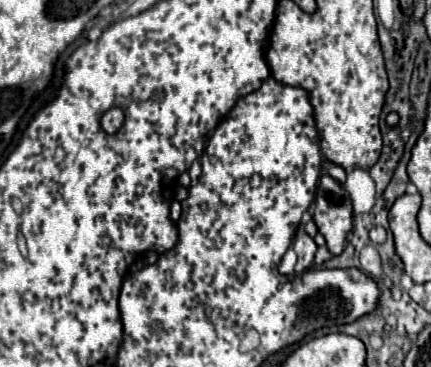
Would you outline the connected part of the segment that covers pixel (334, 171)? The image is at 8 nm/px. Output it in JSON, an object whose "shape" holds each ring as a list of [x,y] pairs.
{"shape":[[[327,160],[323,161],[322,167],[328,170],[330,176],[338,180],[341,184],[344,184],[347,174],[342,167]]]}

